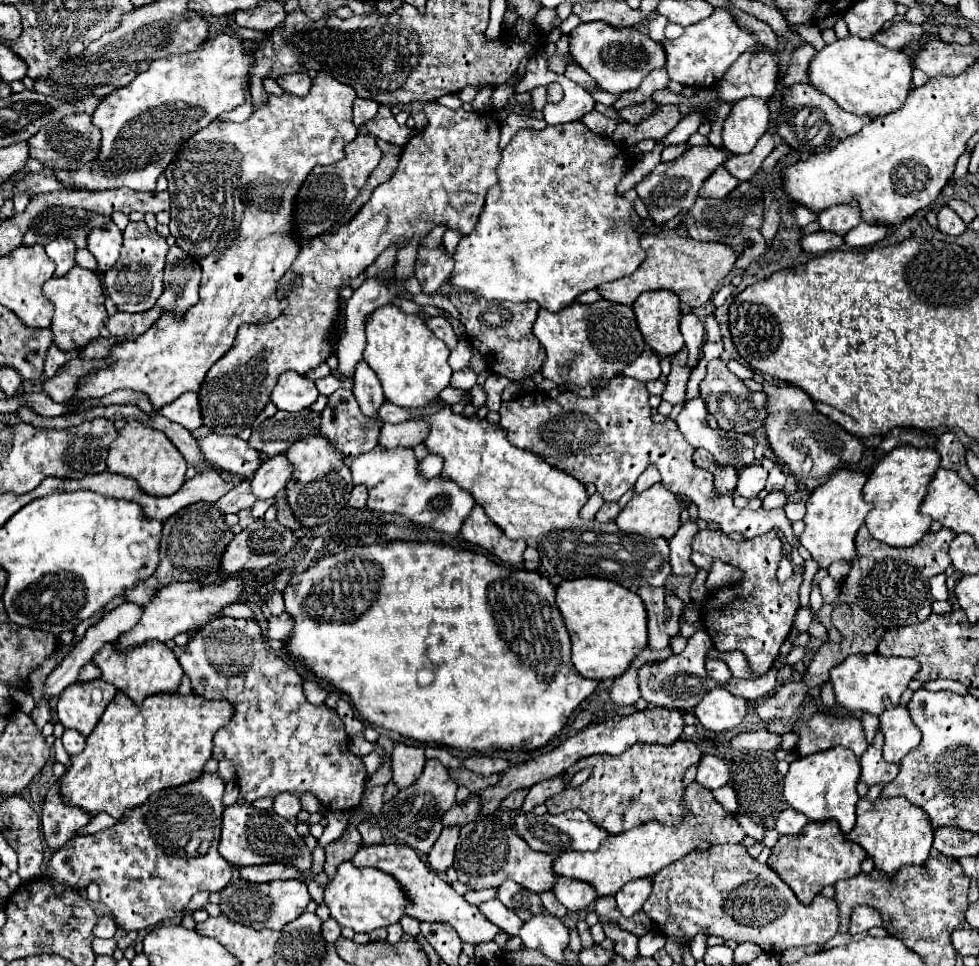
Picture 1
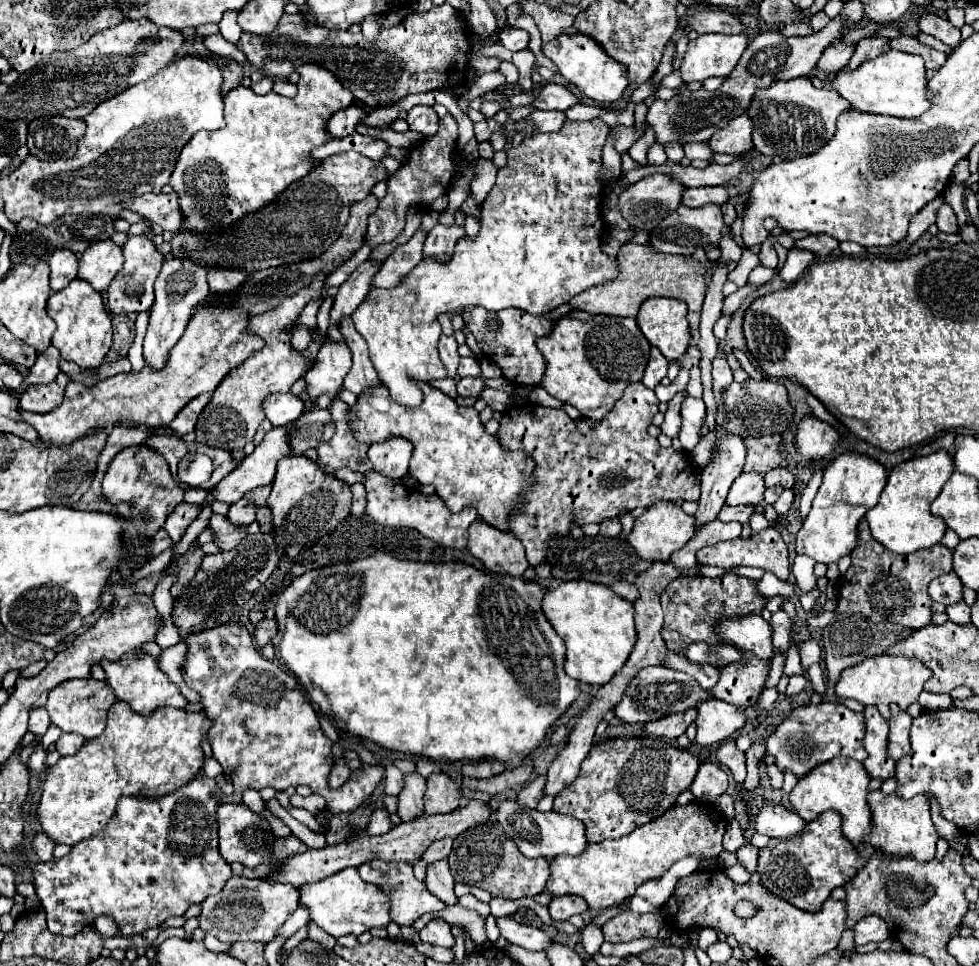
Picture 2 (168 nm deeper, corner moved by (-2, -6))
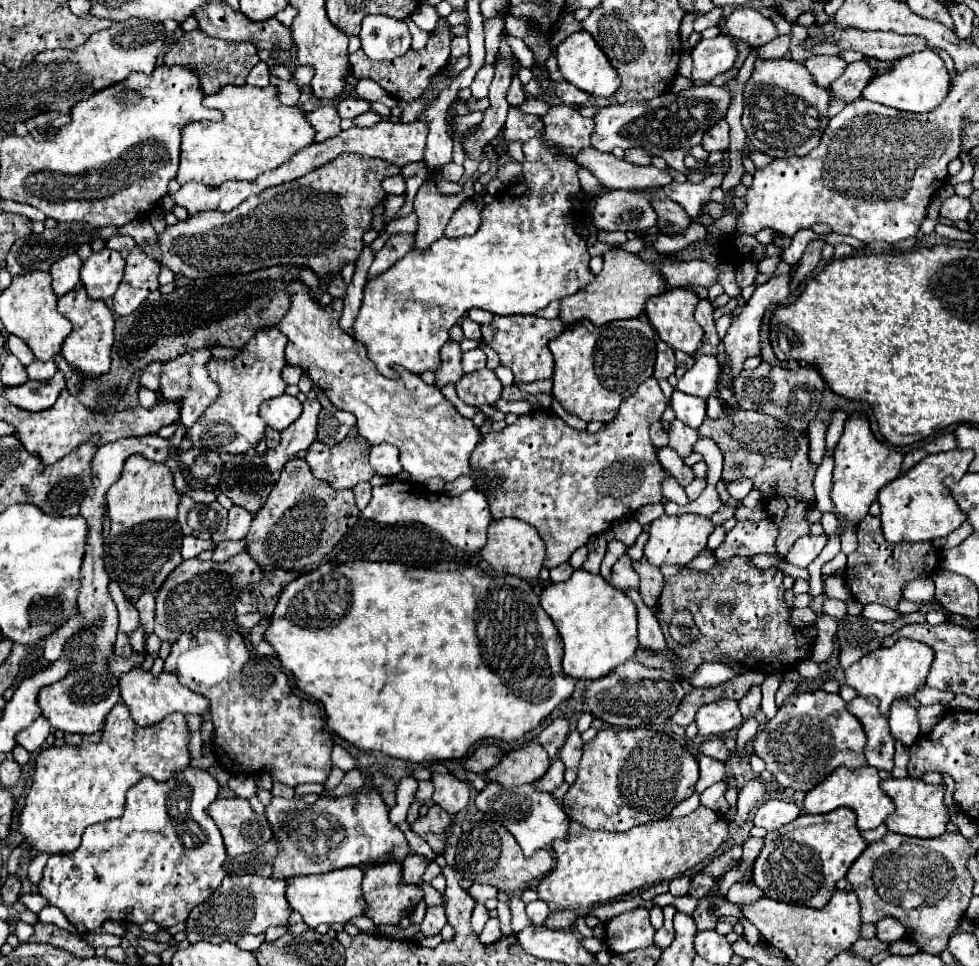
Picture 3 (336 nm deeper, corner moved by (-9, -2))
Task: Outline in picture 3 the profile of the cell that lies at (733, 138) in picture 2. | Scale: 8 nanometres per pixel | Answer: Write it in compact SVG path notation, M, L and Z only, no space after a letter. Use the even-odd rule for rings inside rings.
M720 119L714 127L710 127L700 143L708 153L712 151L726 151L728 149L728 123Z

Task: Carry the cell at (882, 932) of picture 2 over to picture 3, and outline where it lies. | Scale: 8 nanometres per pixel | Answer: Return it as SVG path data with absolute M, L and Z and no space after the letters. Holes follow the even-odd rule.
M888 917L888 919L878 921L876 927L878 927L876 937L878 937L880 941L898 941L898 939L902 939L902 937L906 935L904 925L902 925L898 919L894 919L894 917Z

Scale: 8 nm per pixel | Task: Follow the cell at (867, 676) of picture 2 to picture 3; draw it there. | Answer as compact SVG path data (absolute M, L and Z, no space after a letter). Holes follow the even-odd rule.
M898 639L892 647L880 647L880 649L872 651L870 655L862 657L858 663L850 665L844 671L846 683L862 697L868 697L868 695L878 697L878 701L880 701L878 711L882 715L888 715L894 699L902 699L904 695L914 695L918 685L924 685L924 679L930 671L930 663L934 657L932 653L934 651L930 651L930 647L926 647L920 641Z

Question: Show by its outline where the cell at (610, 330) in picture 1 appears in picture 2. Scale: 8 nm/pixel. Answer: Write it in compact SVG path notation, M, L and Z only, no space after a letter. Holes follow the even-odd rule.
M571 311L555 323L549 335L537 339L537 349L547 359L541 387L559 401L577 407L583 417L603 419L623 395L627 383L643 377L651 345L631 317Z

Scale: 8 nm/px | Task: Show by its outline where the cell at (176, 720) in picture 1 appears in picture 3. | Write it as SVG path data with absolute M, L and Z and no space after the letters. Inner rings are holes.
M118 703L106 717L100 743L82 741L80 745L46 747L36 757L36 769L32 777L32 787L26 795L26 805L20 813L18 831L32 851L46 853L70 853L78 849L82 831L92 823L102 823L108 819L118 819L124 811L124 795L142 777L152 775L156 781L170 779L176 771L186 769L190 763L188 753L188 725L184 715L168 715L162 723L154 727L138 727L130 719L130 711L124 703Z

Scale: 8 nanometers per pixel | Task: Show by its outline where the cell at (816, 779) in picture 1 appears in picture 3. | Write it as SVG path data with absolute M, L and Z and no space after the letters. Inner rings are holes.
M838 767L834 775L824 779L818 787L806 793L804 799L804 811L806 813L830 813L838 807L850 807L858 815L858 829L876 829L880 823L886 821L886 817L894 811L894 801L880 789L880 777L878 769L874 767L860 767L858 771L846 771L846 767Z

